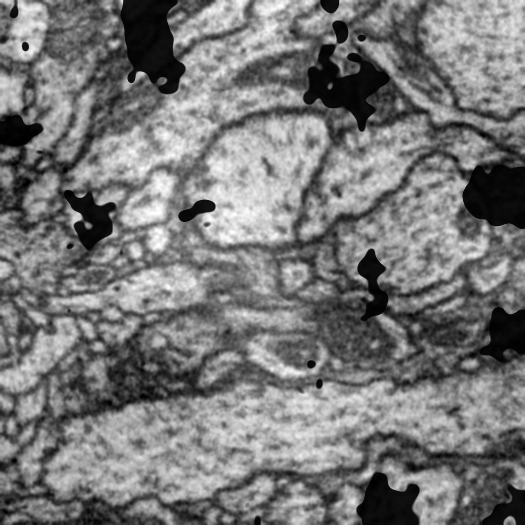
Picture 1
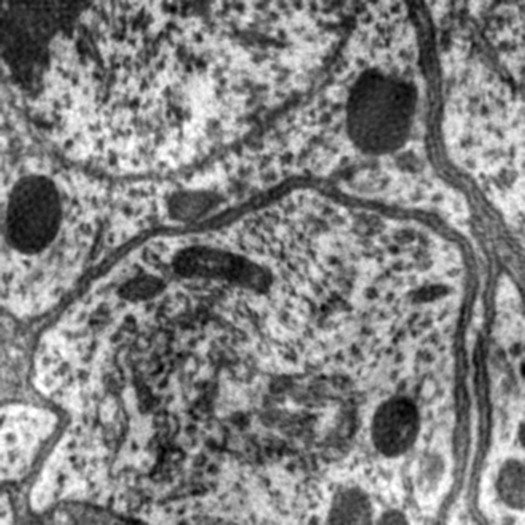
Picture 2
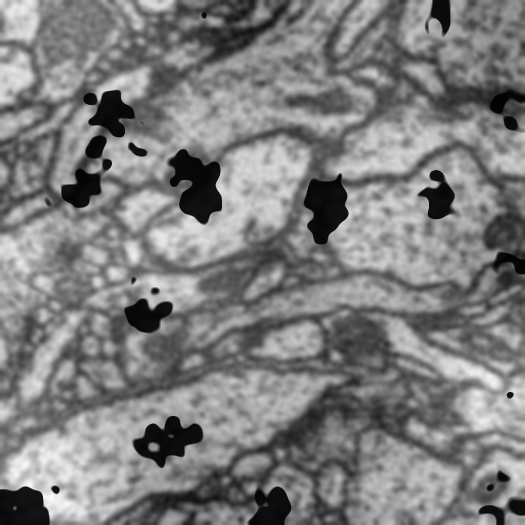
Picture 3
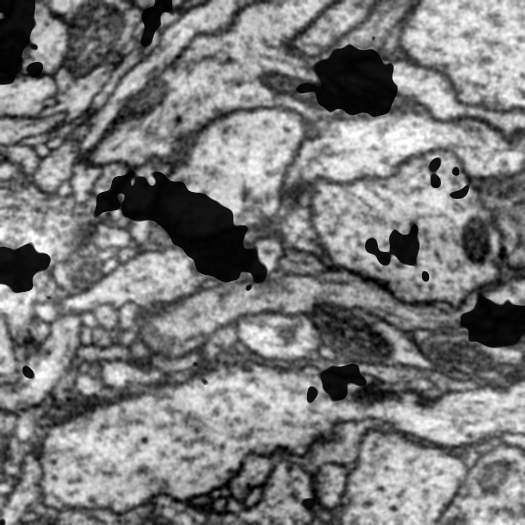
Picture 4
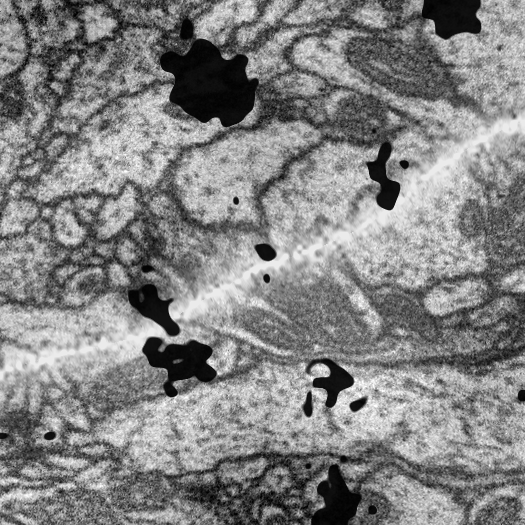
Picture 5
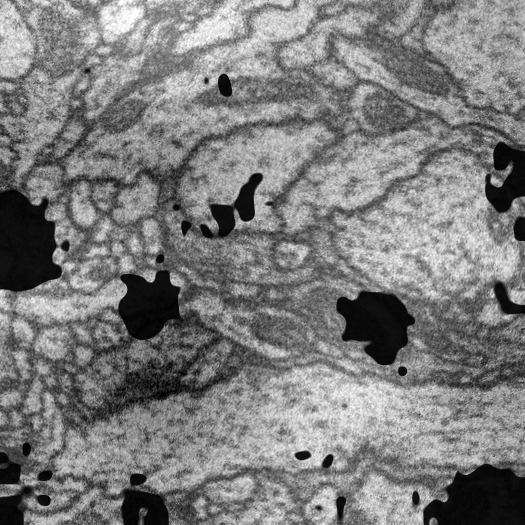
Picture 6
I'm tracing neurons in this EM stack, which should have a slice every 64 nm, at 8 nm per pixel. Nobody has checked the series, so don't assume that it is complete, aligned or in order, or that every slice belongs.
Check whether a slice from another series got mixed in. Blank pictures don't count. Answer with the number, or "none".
2

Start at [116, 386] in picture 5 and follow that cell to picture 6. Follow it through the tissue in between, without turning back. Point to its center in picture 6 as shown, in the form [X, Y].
[148, 367]

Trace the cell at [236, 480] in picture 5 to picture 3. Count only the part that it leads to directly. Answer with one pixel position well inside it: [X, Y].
[252, 465]

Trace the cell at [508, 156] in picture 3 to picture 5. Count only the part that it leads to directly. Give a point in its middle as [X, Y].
[325, 185]

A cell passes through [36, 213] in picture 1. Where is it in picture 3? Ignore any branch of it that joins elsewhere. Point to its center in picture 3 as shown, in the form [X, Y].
[31, 172]

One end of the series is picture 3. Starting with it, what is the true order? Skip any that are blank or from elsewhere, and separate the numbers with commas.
3, 4, 1, 6, 5

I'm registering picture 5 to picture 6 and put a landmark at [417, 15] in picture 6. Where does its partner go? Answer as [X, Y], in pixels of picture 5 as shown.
[405, 11]

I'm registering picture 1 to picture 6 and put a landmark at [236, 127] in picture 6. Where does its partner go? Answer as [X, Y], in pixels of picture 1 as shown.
[248, 119]

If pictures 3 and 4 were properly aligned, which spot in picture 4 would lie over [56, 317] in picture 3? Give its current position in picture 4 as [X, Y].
[63, 315]

